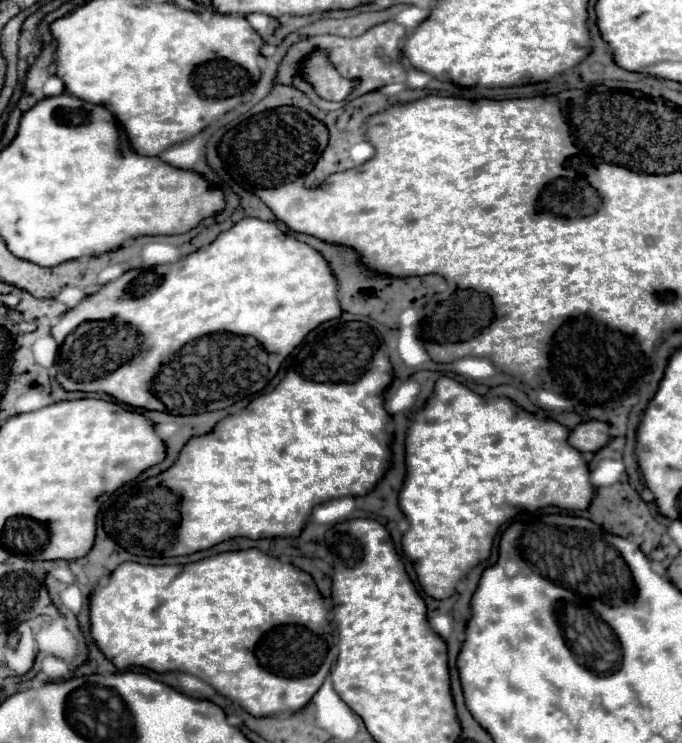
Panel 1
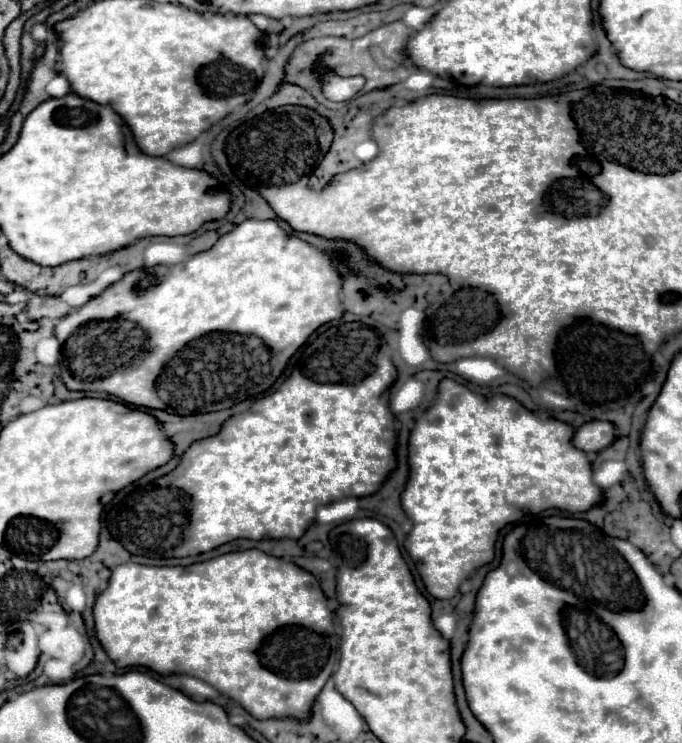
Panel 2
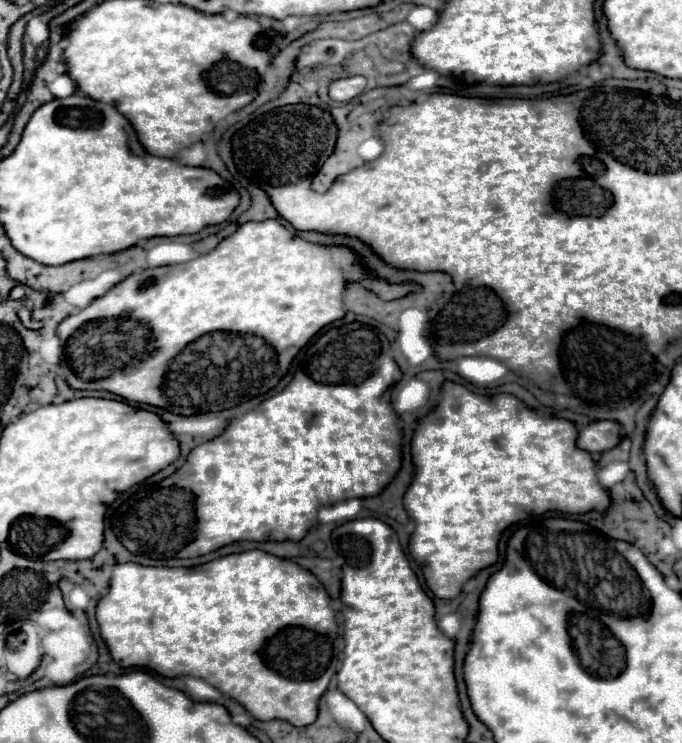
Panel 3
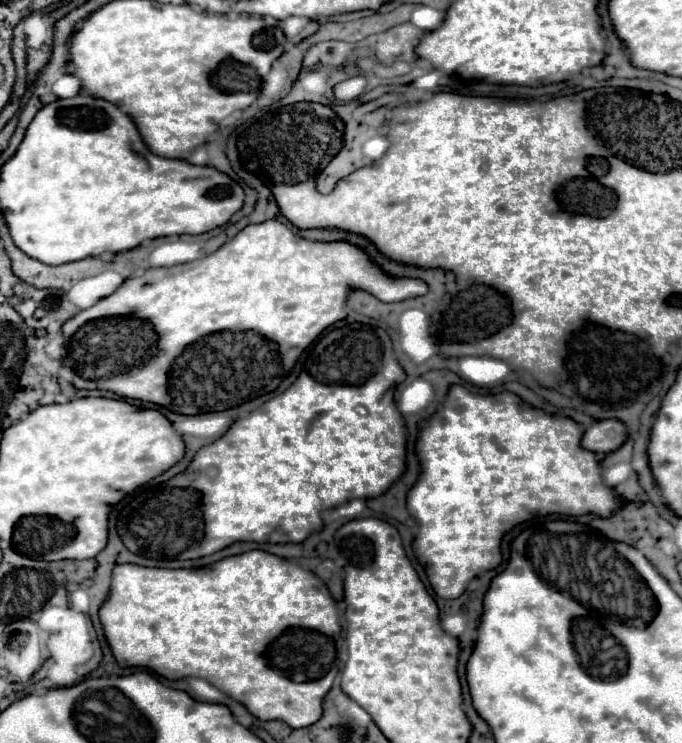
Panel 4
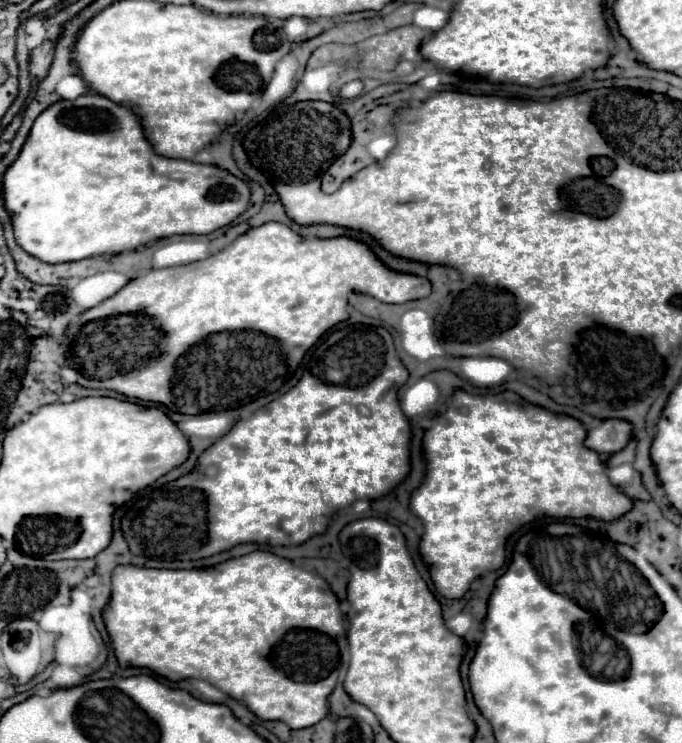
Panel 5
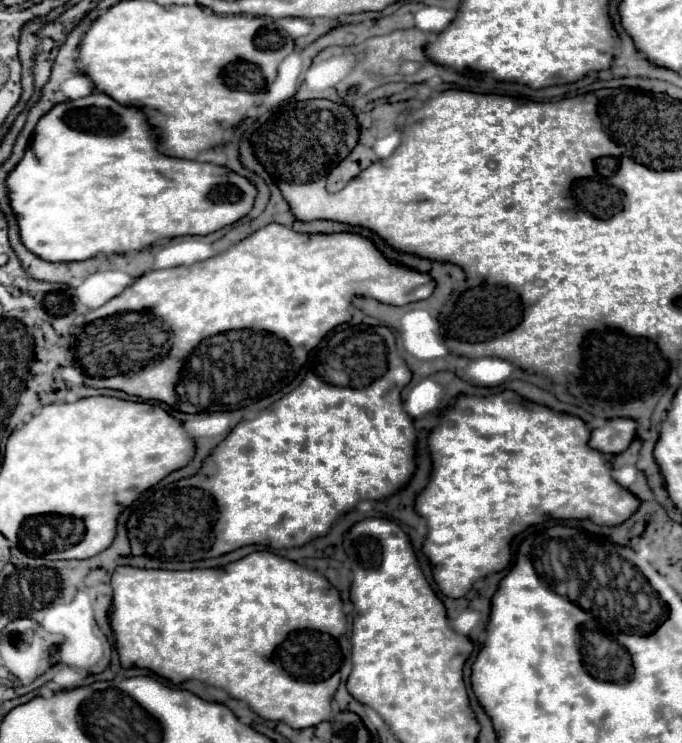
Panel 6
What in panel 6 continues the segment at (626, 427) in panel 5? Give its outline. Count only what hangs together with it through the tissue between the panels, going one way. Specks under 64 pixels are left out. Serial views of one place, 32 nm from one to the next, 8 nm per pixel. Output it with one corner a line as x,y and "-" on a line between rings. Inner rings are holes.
612,418
602,428
590,432
588,446
606,456
616,456
628,448
628,444
634,440
634,434
636,434
634,420

